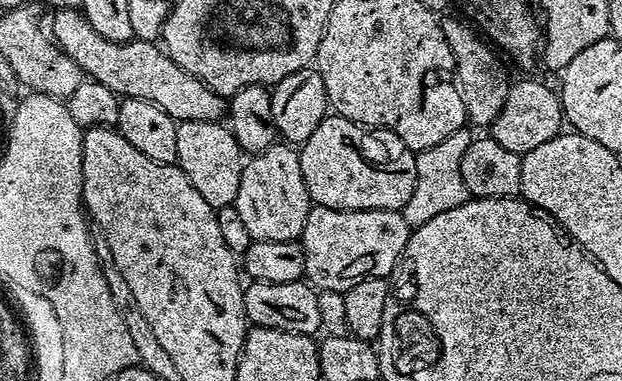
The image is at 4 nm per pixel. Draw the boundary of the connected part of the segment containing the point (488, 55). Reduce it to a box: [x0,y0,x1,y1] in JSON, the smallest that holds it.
[441,17,510,127]

